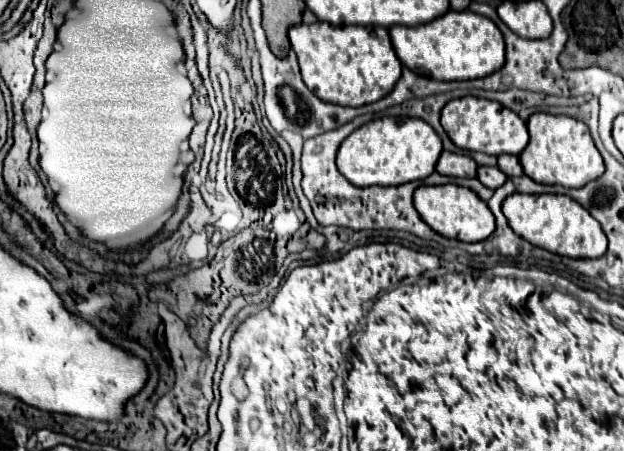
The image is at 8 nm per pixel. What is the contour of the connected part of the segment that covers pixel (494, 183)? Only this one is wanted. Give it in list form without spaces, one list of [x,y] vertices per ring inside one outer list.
[[[478,167],[478,179],[482,185],[490,189],[498,189],[508,179],[498,167]]]

